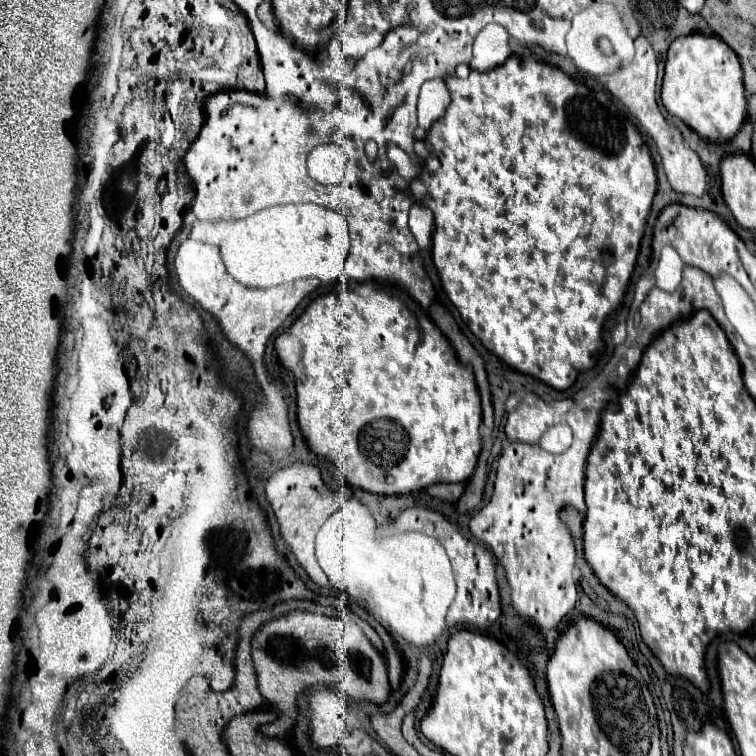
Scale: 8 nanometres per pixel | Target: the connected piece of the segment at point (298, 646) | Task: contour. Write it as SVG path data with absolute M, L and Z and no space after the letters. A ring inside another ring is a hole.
M290 611L288 615L284 615L280 619L272 619L266 625L262 625L262 629L254 635L252 661L254 661L258 689L260 689L262 697L280 711L278 721L262 727L262 733L266 733L268 737L286 735L294 727L296 715L298 715L296 699L306 687L312 687L312 685L326 685L326 687L340 689L340 697L346 703L348 701L352 701L352 703L368 701L368 703L384 705L390 697L388 669L386 669L386 661L384 661L382 653L378 653L374 649L374 645L362 633L362 629L348 617L326 617L326 615L308 613L308 611Z

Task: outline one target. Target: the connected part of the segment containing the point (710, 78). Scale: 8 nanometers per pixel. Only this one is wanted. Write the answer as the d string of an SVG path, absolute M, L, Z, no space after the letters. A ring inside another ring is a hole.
M690 33L670 43L664 81L662 105L682 119L706 143L730 141L746 121L746 91L738 55L716 35Z

